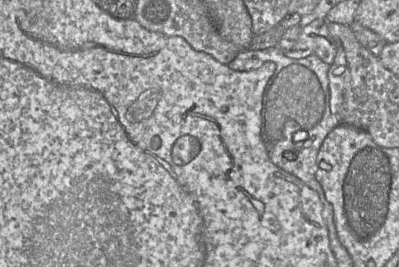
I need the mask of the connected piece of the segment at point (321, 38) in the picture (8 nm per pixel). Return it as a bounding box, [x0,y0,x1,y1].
[285,17,336,66]

